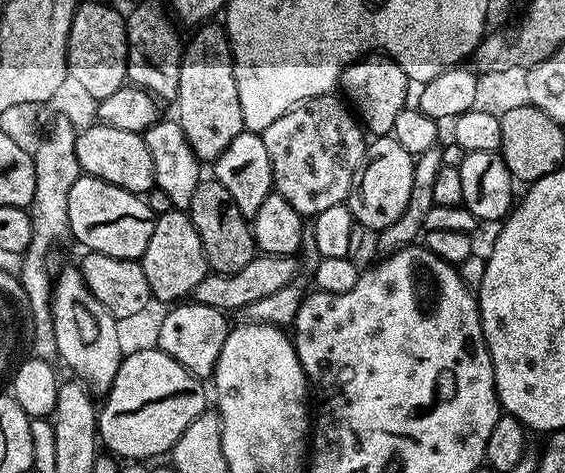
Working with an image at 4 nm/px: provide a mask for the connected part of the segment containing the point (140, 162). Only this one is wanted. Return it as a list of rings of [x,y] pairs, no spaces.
[[[92,125],[86,130],[82,129],[75,140],[75,156],[79,156],[82,174],[107,180],[107,184],[115,184],[132,194],[146,194],[155,183],[151,168],[151,152],[147,152],[144,137],[135,132],[127,132],[127,128]]]

